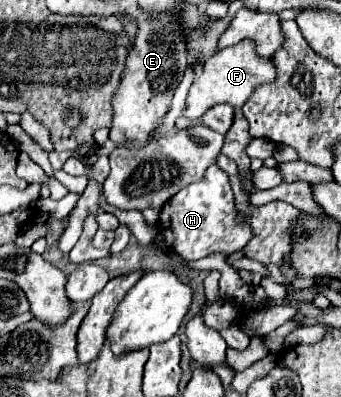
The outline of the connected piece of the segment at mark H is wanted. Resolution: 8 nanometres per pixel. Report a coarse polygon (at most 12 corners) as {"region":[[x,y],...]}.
{"region":[[211,165],[163,205],[165,245],[189,261],[253,237]]}

